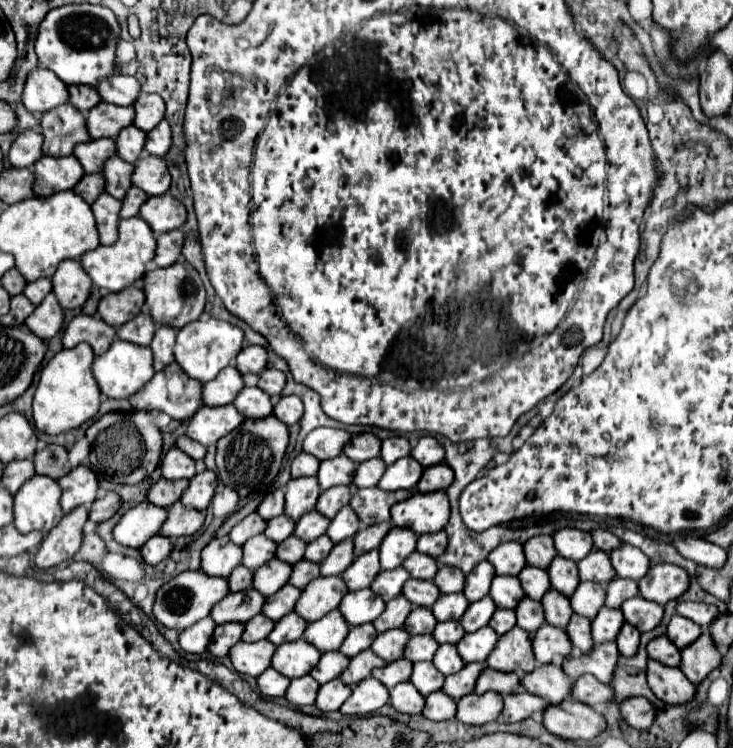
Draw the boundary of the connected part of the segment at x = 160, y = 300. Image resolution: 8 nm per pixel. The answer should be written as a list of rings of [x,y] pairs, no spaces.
[[[184,260],[168,266],[168,268],[156,268],[152,272],[146,272],[144,292],[146,292],[148,312],[158,326],[166,324],[166,326],[180,330],[188,322],[198,320],[200,314],[204,312],[204,302],[206,302],[204,284],[202,284],[198,272]]]

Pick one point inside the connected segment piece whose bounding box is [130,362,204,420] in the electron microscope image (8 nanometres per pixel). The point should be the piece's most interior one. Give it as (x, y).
(172, 391)

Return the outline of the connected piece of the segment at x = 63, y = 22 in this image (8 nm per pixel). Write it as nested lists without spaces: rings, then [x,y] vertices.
[[[68,4],[46,14],[36,38],[36,54],[40,64],[56,72],[64,84],[96,86],[98,80],[116,74],[114,58],[118,40],[120,24],[110,8],[94,4]]]

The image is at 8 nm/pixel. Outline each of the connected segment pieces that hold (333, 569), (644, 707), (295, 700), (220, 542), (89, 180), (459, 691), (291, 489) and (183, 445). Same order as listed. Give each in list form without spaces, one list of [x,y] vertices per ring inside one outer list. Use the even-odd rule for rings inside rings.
[[[352,538],[342,540],[340,544],[334,546],[330,556],[320,564],[320,574],[338,576],[342,574],[342,570],[346,570],[346,566],[350,566],[350,562],[354,562],[354,540]]]
[[[628,698],[620,704],[622,718],[636,730],[648,730],[654,724],[656,708],[646,698]]]
[[[302,676],[302,678],[294,678],[290,682],[290,688],[286,690],[286,700],[294,706],[304,706],[304,704],[314,704],[316,702],[316,694],[318,694],[320,684],[314,682],[314,678],[310,676]]]
[[[228,536],[214,538],[202,550],[202,572],[206,574],[226,578],[226,574],[230,574],[230,570],[234,570],[234,566],[240,564],[242,564],[242,548],[230,542]]]
[[[86,174],[82,178],[82,182],[74,188],[74,192],[78,192],[88,204],[94,204],[96,198],[104,192],[104,186],[106,186],[106,182],[104,182],[102,174]]]
[[[466,664],[460,672],[446,676],[442,692],[446,692],[454,700],[458,700],[466,694],[472,694],[474,682],[478,680],[478,674],[482,674],[484,668],[486,668],[486,664]]]
[[[316,476],[310,478],[292,478],[286,488],[286,510],[284,514],[292,520],[298,520],[302,514],[316,510],[316,500],[320,496],[320,486]]]
[[[180,436],[178,442],[176,442],[176,448],[184,450],[188,456],[192,456],[194,460],[204,460],[206,456],[206,446],[202,446],[200,442],[194,442],[192,438],[186,438],[186,436]]]

